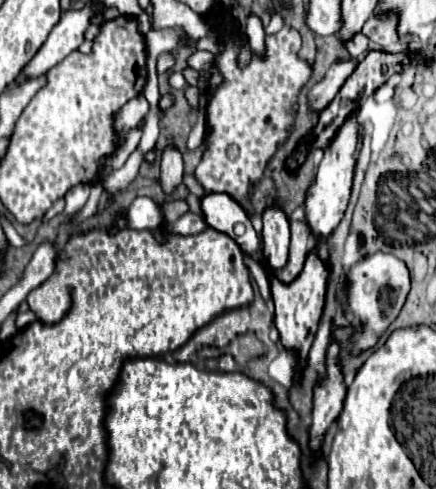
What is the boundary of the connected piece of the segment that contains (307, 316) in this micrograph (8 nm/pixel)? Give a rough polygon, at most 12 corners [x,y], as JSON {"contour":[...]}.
{"contour":[[314,249],[290,286],[268,272],[286,349],[310,349],[330,267]]}

